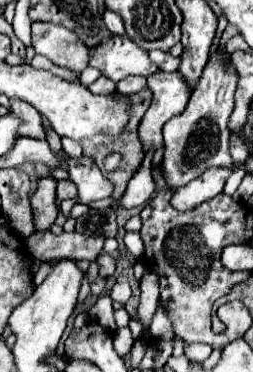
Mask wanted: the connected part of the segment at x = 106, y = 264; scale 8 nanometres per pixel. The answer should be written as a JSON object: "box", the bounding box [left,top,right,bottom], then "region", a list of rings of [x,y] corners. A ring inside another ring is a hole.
{"box":[96,252,116,276],"region":[[[102,252],[96,260],[98,260],[98,264],[100,264],[100,274],[102,274],[102,276],[112,276],[112,274],[114,274],[114,270],[116,270],[116,260],[114,260],[110,254]]]}

